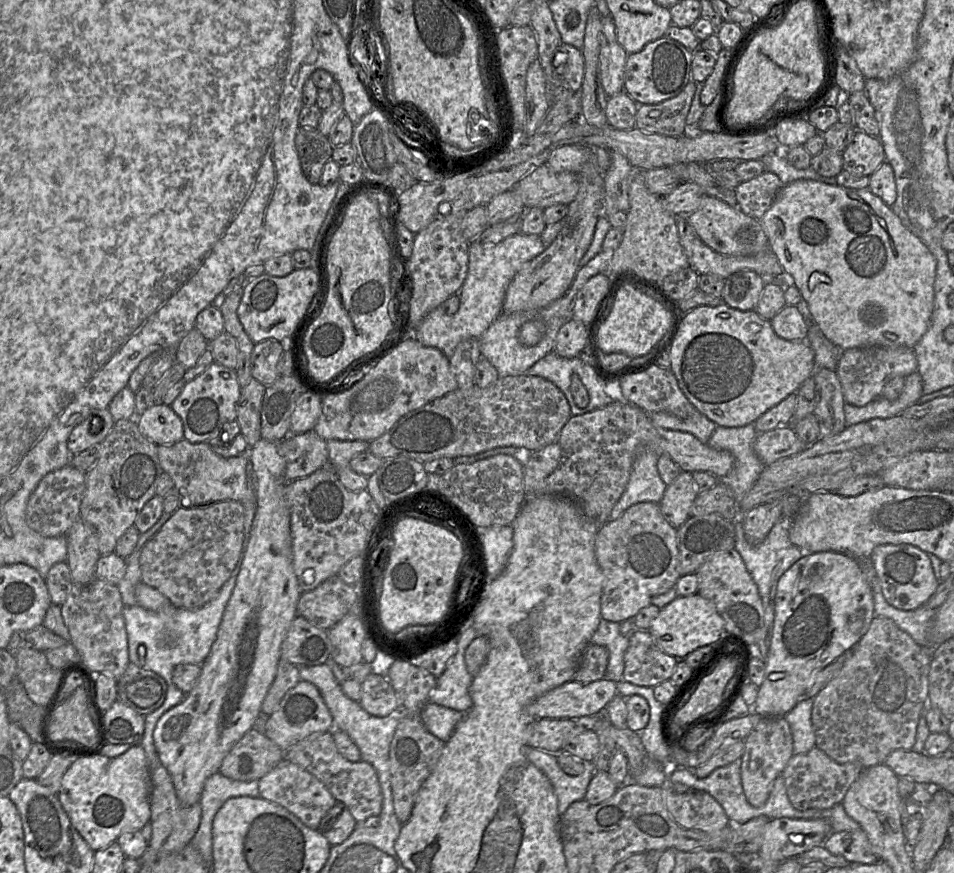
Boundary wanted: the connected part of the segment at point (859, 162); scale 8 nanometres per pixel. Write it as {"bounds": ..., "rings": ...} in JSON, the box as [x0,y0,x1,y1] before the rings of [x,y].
{"bounds":[842,130,885,177],"rings":[[[856,130],[851,143],[842,154],[842,169],[854,177],[870,177],[885,161],[878,137]]]}

